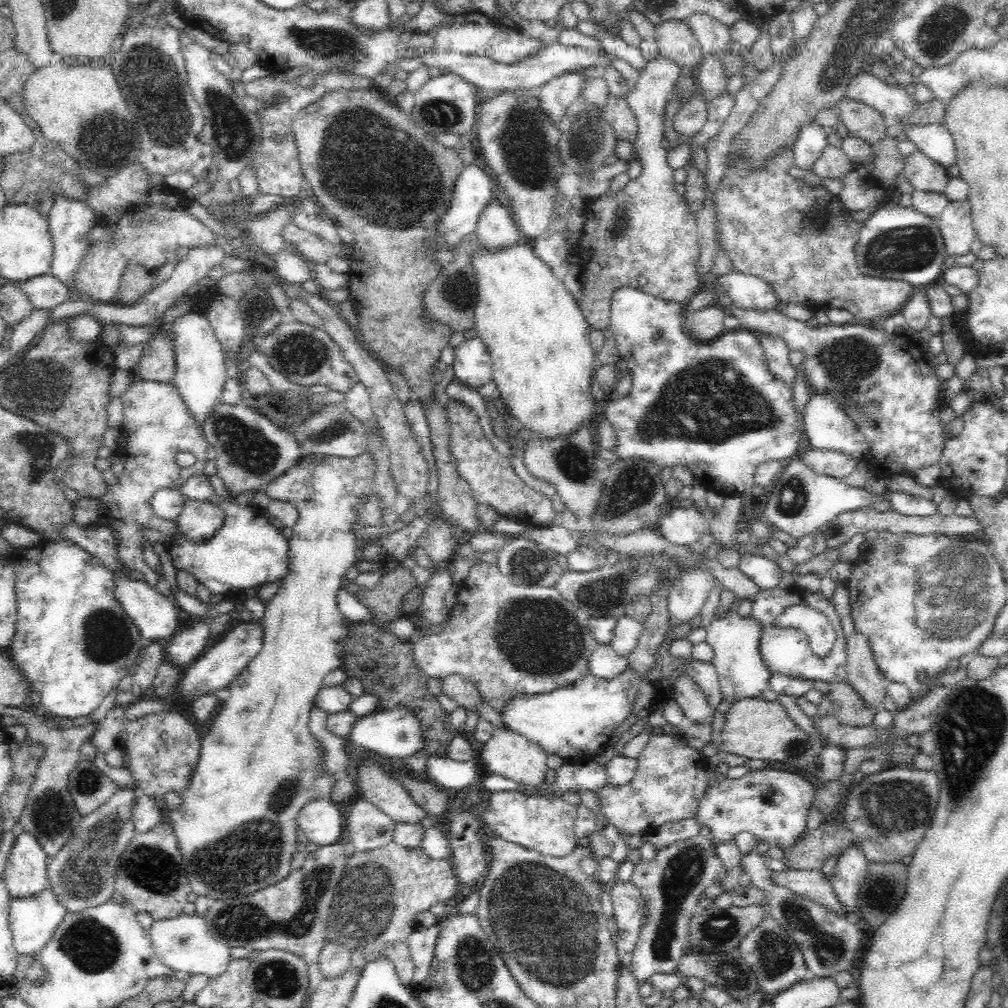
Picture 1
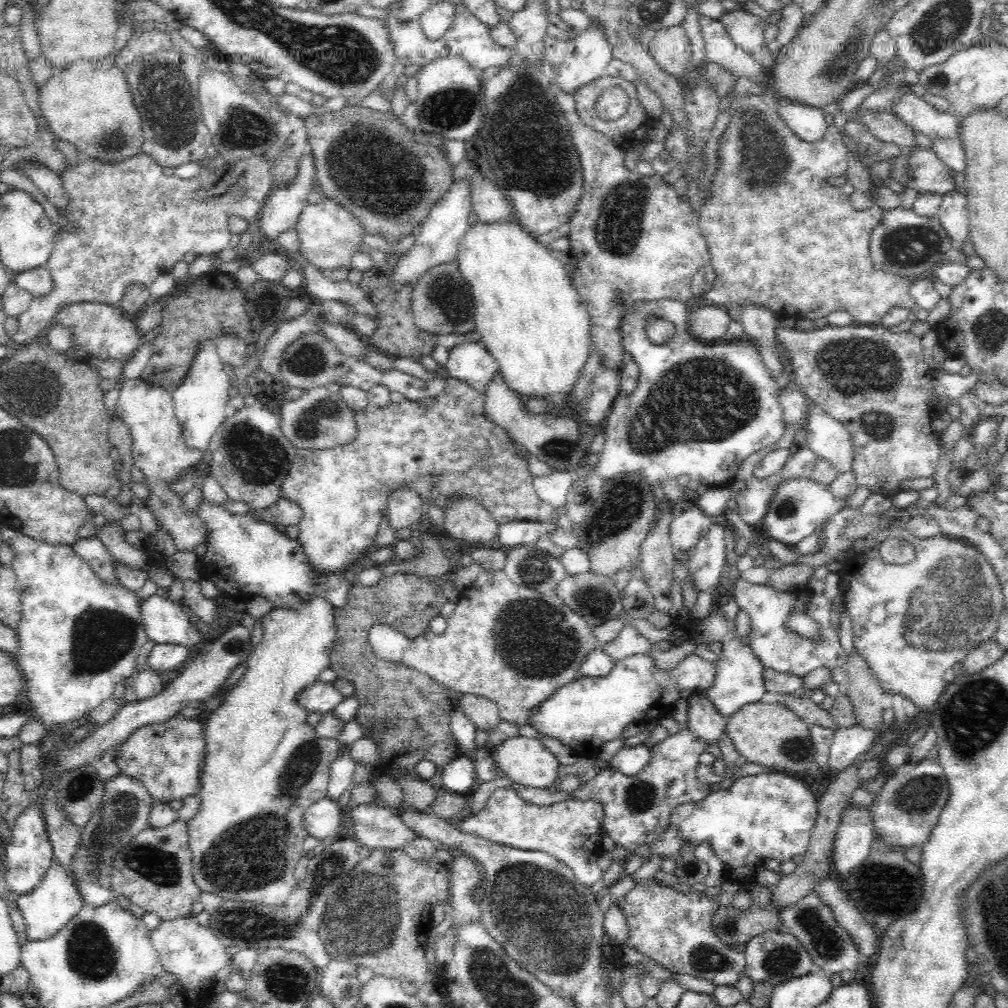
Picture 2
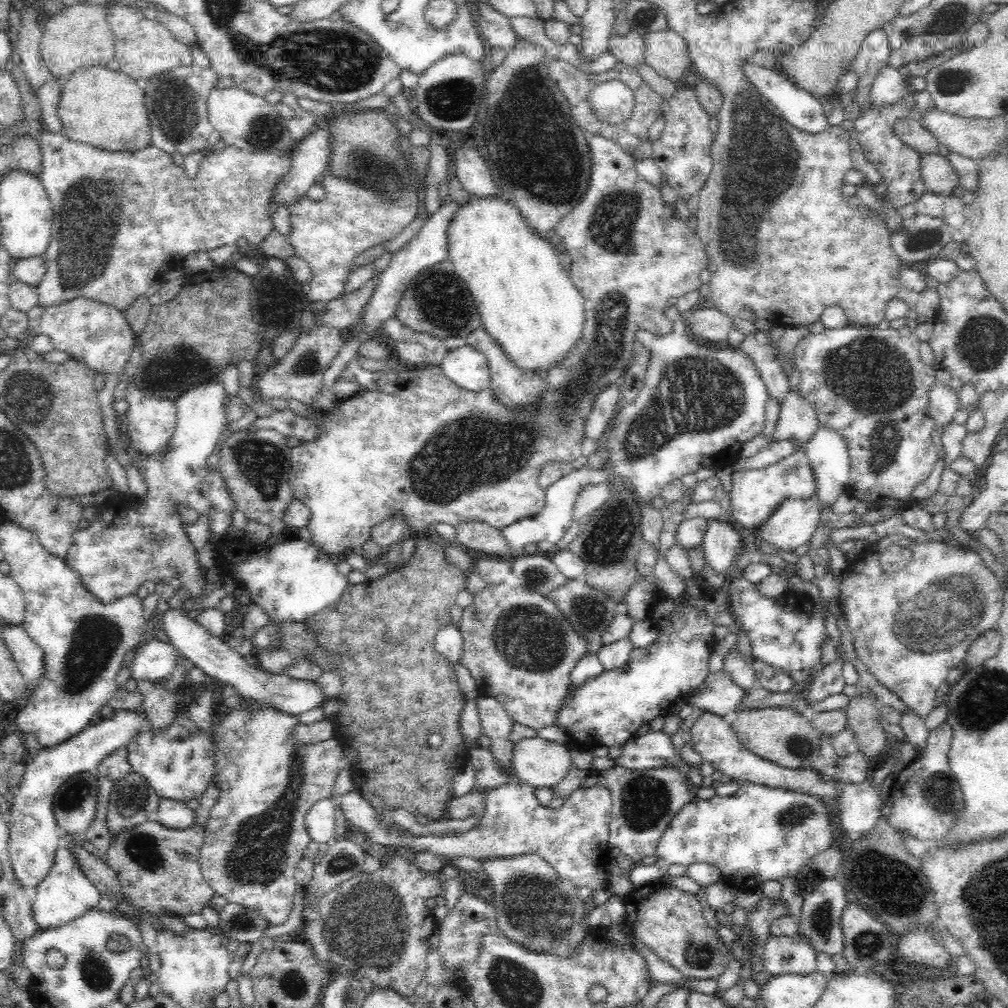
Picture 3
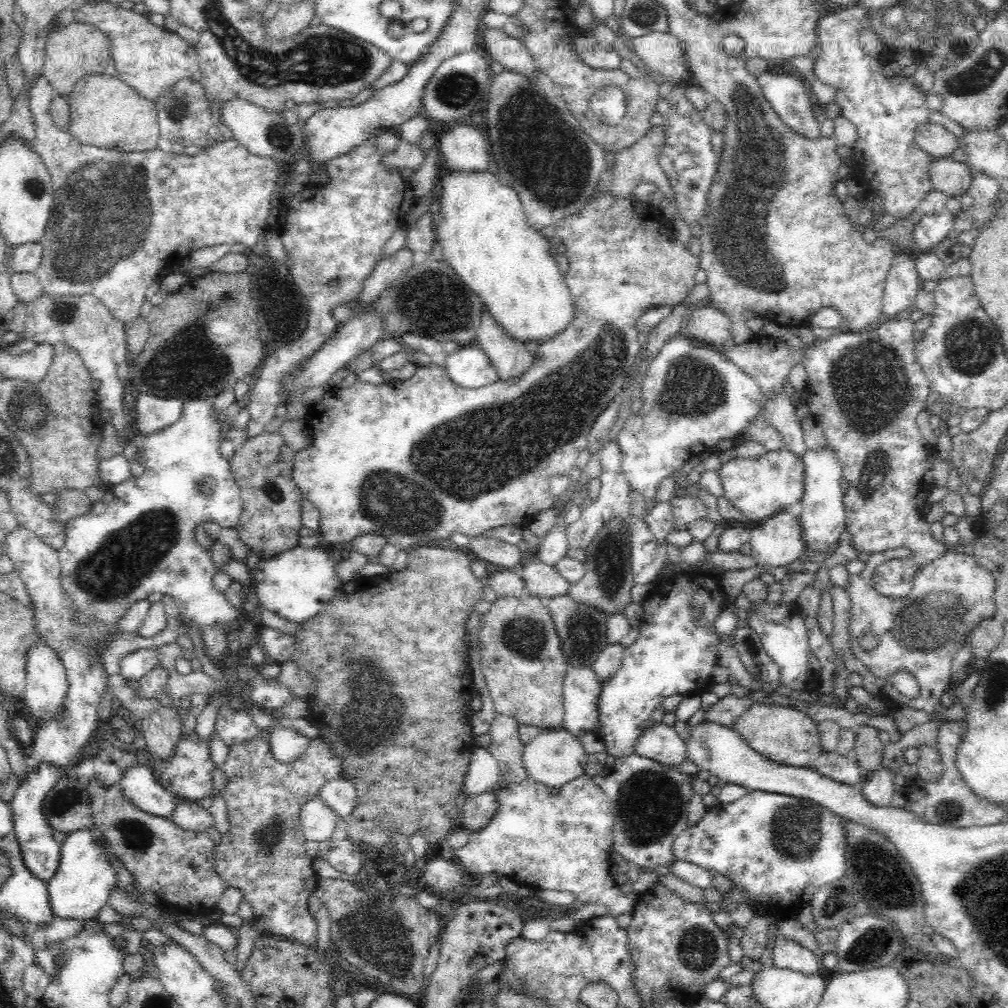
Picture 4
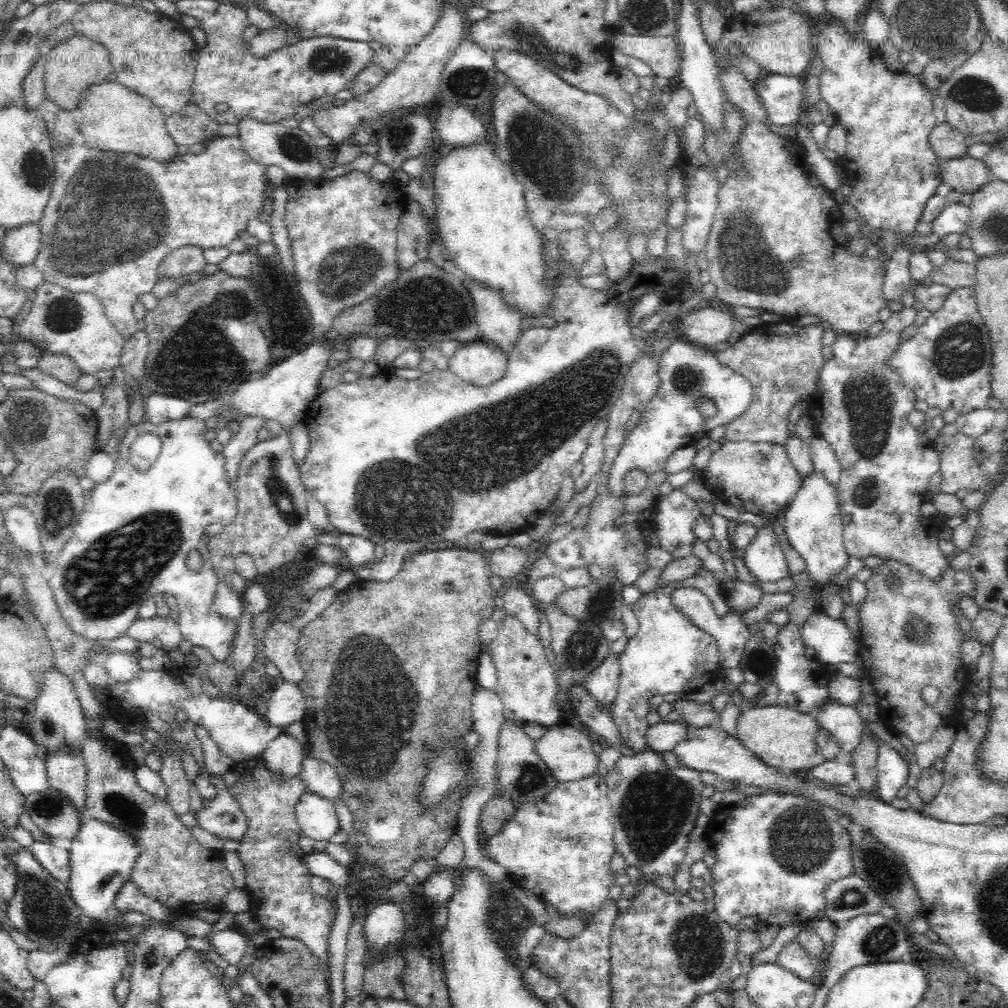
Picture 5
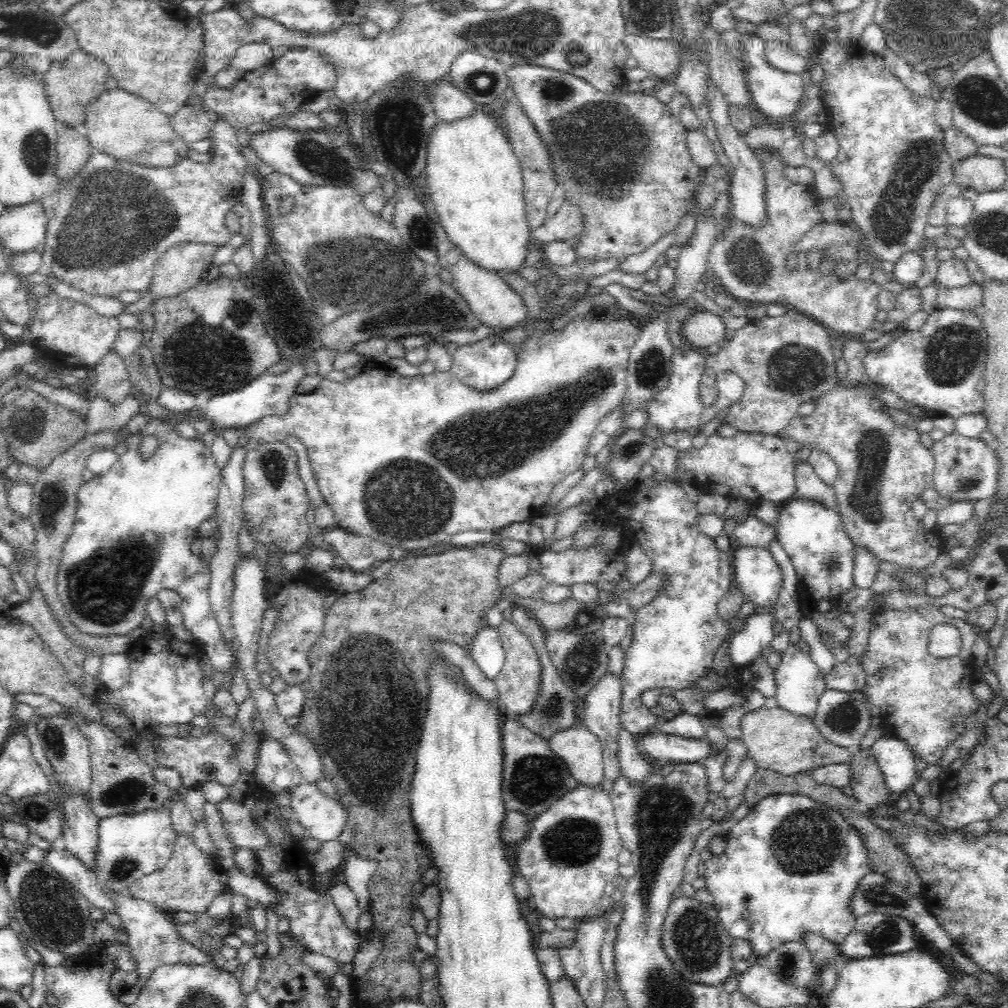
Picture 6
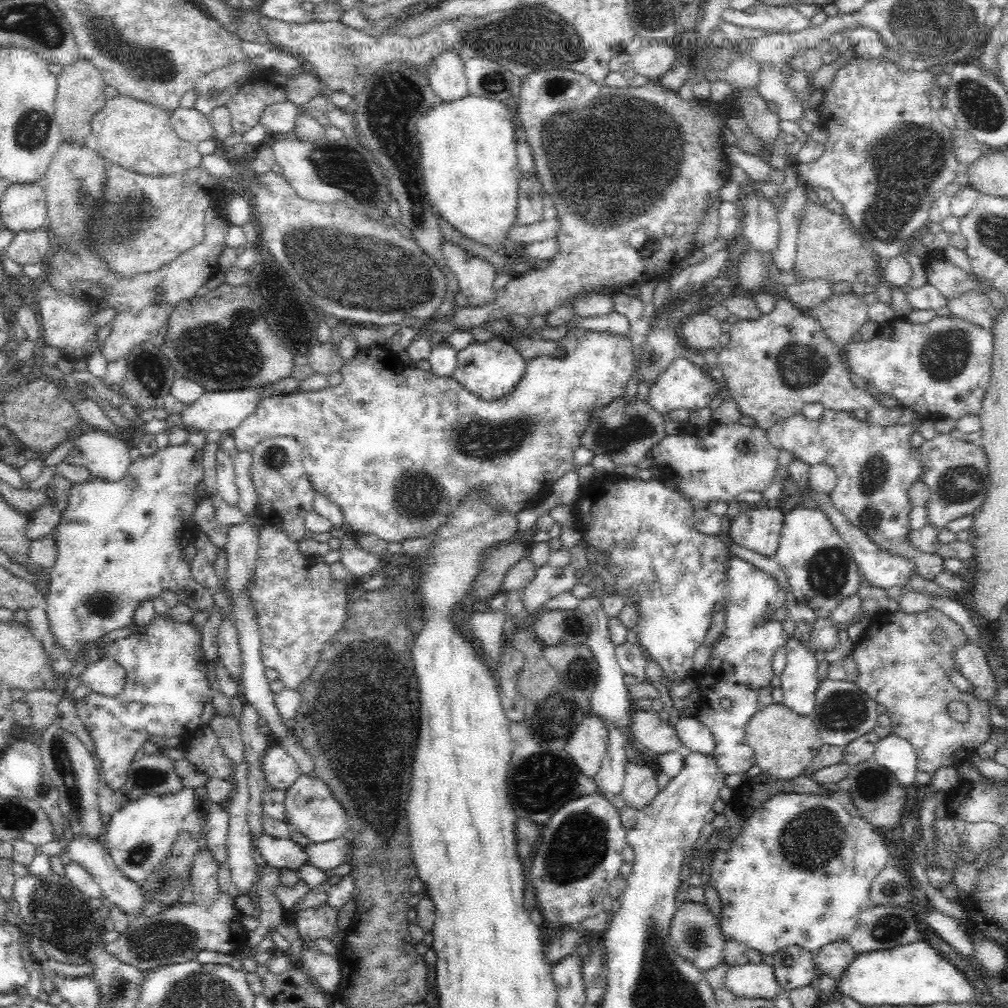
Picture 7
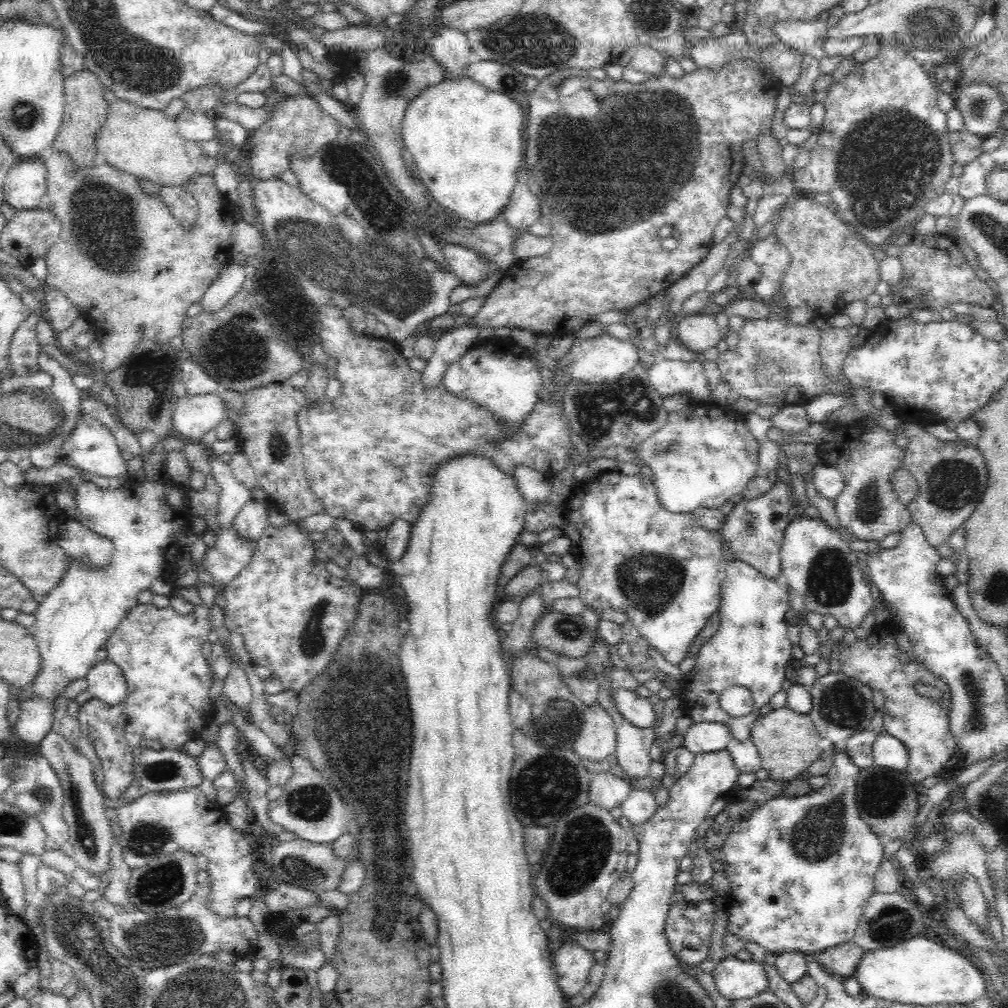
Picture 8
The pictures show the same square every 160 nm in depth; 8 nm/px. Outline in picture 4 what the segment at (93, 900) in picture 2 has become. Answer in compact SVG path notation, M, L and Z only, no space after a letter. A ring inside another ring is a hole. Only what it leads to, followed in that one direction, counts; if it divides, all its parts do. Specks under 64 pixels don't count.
M140 762L130 767L119 783L125 797L140 810L164 817L171 817L174 814L177 797L157 781L156 774L148 765Z

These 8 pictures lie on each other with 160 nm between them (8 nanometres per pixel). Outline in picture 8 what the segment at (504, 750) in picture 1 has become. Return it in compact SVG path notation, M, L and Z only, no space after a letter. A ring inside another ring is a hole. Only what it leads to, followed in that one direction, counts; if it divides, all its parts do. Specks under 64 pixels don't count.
M596 701L587 706L583 726L573 743L573 751L587 760L602 760L617 746L616 722Z

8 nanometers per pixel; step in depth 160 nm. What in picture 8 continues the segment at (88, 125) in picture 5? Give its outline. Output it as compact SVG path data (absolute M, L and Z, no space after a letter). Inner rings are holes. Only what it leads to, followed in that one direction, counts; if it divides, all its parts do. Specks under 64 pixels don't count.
M118 99L109 104L106 124L96 138L96 149L98 158L104 158L112 168L128 172L140 178L139 181L150 182L158 187L181 187L194 176L214 173L217 166L217 161L205 154L200 143L188 141L180 135L175 120L168 118L162 110L147 110Z

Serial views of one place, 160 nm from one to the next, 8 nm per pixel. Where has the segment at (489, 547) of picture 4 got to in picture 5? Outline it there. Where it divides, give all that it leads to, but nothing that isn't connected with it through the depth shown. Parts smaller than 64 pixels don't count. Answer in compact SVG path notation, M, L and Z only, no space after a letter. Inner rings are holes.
M508 545L502 549L493 550L488 554L491 572L504 580L525 573L531 560L521 548Z

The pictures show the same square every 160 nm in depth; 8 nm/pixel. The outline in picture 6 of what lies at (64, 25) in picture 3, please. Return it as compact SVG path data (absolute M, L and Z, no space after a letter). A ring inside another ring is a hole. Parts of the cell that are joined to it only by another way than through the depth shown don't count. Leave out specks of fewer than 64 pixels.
M78 48L69 59L54 61L45 74L45 91L49 105L58 125L66 129L83 130L86 122L86 108L102 93L109 77L109 70L102 60L95 59Z

